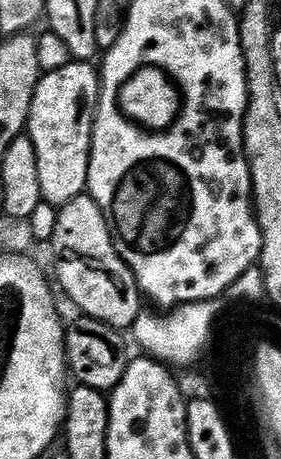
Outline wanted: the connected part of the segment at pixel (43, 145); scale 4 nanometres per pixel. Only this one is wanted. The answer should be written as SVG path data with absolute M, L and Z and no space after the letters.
M71 62L56 68L53 72L45 71L40 77L36 93L32 99L32 112L28 116L27 135L36 152L36 169L40 175L40 190L45 201L55 206L63 206L76 196L85 195L88 188L88 171L94 159L94 109L102 95L102 76L92 69L88 62Z

